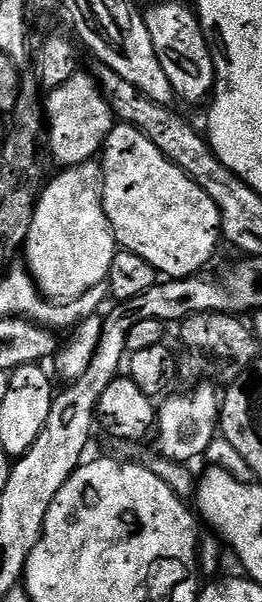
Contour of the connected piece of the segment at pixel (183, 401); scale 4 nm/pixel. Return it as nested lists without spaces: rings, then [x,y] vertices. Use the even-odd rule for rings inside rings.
[[[213,382],[210,383],[202,383],[183,395],[171,394],[161,400],[156,411],[156,436],[164,458],[175,459],[178,463],[186,463],[189,459],[201,460],[219,434],[220,391]]]

